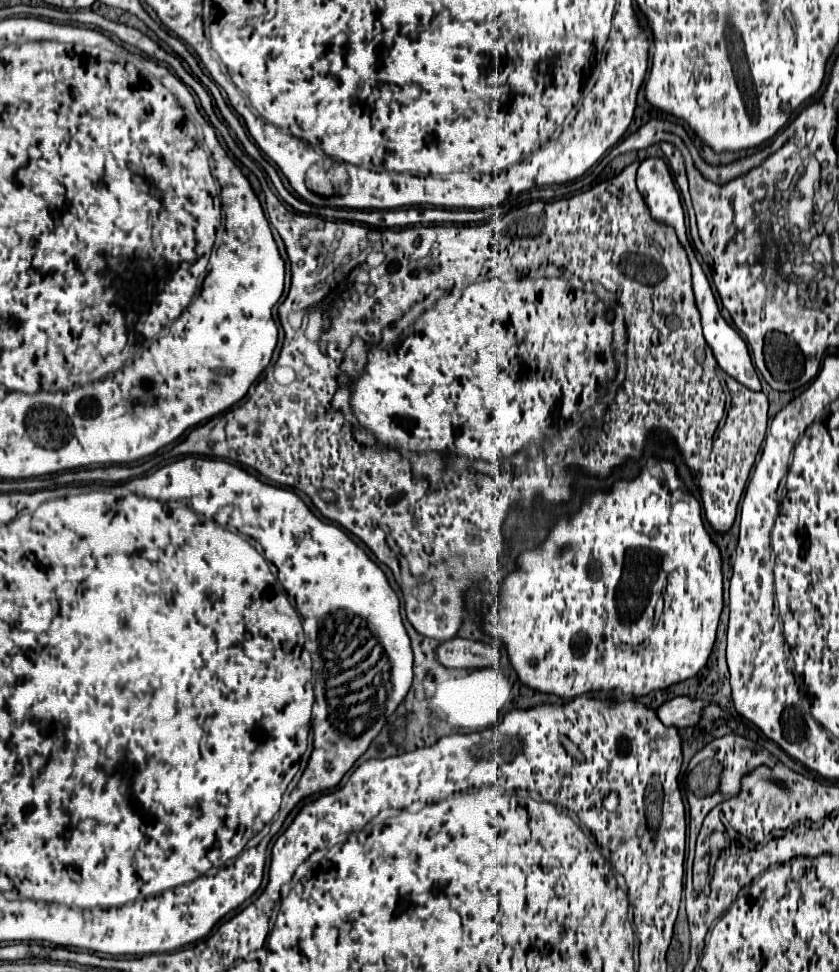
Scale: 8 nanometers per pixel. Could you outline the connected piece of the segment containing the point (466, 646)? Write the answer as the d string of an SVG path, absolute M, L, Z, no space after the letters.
M452 638L442 642L436 650L436 658L446 668L484 668L494 666L502 652L484 642L474 642L466 638Z

